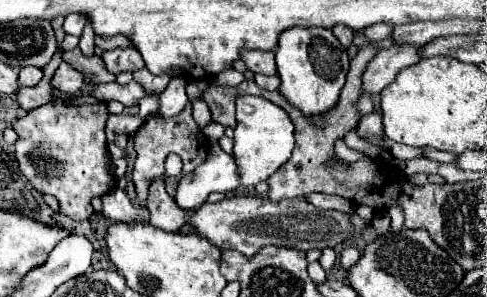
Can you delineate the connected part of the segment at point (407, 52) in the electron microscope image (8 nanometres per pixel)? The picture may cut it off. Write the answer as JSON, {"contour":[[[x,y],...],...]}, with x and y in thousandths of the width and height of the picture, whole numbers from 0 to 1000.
{"contour":[[[805,152],[801,165],[776,172],[752,226],[752,246],[743,259],[743,300],[764,320],[780,320],[780,306],[813,266],[813,239],[842,226],[862,199],[862,165],[846,152]]]}

